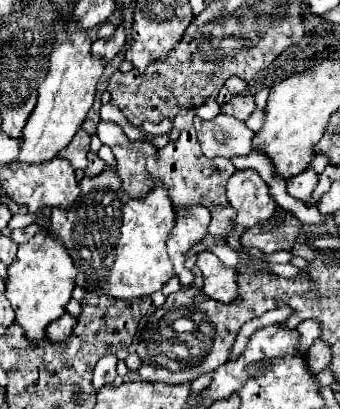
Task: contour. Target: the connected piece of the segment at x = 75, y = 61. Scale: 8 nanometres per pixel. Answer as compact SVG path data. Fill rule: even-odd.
M58 19L54 23L56 31L56 43L54 51L50 55L50 69L44 79L44 83L38 89L38 103L32 111L24 131L22 131L22 147L20 147L20 163L44 163L58 155L60 149L64 149L80 125L86 119L86 113L92 107L94 93L98 79L104 71L104 63L98 57L90 55L90 37L86 31L80 33L66 33L68 21Z

